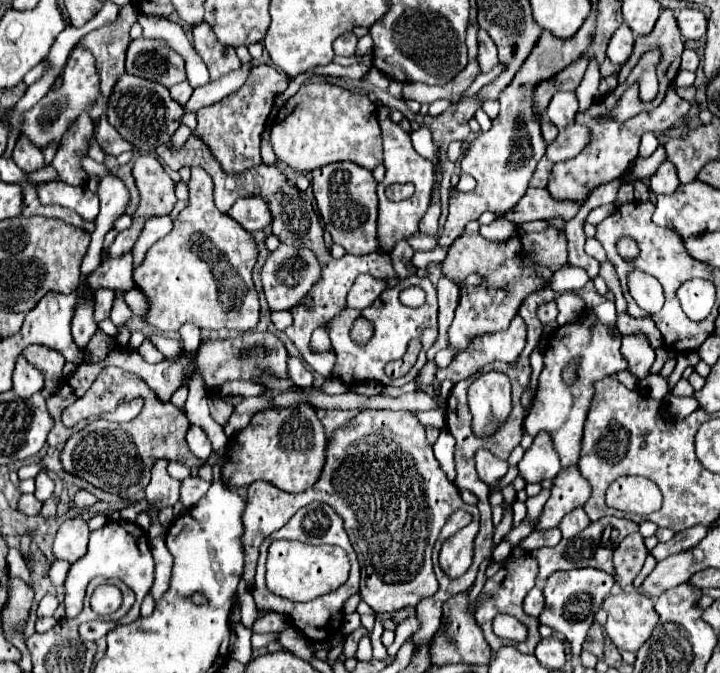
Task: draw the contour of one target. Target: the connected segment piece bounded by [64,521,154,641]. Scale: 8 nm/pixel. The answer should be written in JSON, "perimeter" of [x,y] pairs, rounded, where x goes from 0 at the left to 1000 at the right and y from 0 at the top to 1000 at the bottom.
{"perimeter":[[[153,774],[142,786],[128,789],[125,807],[122,807],[122,822],[97,842],[92,866],[89,866],[89,875],[92,875],[92,890],[89,890],[92,917],[106,917],[114,908],[114,893],[117,893],[117,884],[119,884],[122,863],[128,863],[131,857],[147,857],[147,860],[161,857],[161,860],[172,863],[186,878],[189,896],[183,899],[183,905],[167,923],[132,921],[113,929],[110,942],[117,952],[135,952],[139,947],[144,947],[153,935],[158,935],[167,926],[181,927],[194,914],[197,890],[214,866],[214,834],[211,834],[203,789],[197,783],[192,783],[189,777],[181,777],[181,774]]]}

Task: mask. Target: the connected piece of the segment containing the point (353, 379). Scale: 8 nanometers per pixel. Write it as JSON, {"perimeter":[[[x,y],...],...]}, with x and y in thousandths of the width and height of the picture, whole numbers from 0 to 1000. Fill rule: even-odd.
{"perimeter":[[[569,409],[569,412],[558,415],[547,429],[533,429],[531,438],[511,459],[503,459],[503,462],[475,459],[467,471],[461,471],[453,480],[453,486],[456,486],[456,498],[458,498],[458,507],[461,507],[461,519],[467,525],[464,557],[472,560],[478,569],[492,572],[492,569],[500,569],[500,566],[522,566],[522,569],[531,569],[531,572],[564,572],[586,548],[586,542],[592,539],[592,522],[608,504],[608,450],[606,450],[606,429],[603,429],[603,423],[594,415],[581,415],[578,409]],[[569,423],[583,423],[592,432],[592,450],[586,456],[581,456],[581,459],[564,456],[553,444],[556,432],[564,429],[564,426],[569,426]],[[494,471],[508,471],[519,483],[519,495],[522,495],[519,504],[522,504],[522,510],[511,510],[511,513],[494,513],[494,510],[489,510],[489,504],[486,504],[486,483],[492,480]],[[572,504],[586,504],[586,522],[581,527],[578,542],[558,563],[542,563],[536,557],[536,551],[533,551],[536,539],[544,536],[544,533],[556,533],[564,525],[567,510]]]}

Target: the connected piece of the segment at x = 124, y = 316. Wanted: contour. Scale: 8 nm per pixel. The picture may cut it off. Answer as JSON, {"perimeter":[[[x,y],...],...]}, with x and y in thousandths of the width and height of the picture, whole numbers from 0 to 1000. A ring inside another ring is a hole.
{"perimeter":[[[167,432],[161,441],[164,441],[164,444],[158,447],[158,459],[156,459],[153,474],[156,474],[156,480],[158,480],[158,483],[169,486],[169,483],[175,483],[175,480],[178,480],[178,474],[183,471],[183,462],[181,462],[181,456],[172,450],[172,444],[169,444],[169,432]]]}

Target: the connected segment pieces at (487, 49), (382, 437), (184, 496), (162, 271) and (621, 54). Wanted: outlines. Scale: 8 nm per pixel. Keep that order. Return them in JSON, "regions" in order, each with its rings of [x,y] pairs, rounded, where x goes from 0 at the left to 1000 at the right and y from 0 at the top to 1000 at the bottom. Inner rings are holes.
{"regions":[[[[667,43],[664,46],[664,70],[667,70],[667,82],[664,82],[664,94],[669,108],[681,108],[689,97],[692,97],[692,79],[689,79],[689,67],[681,58],[681,52]]],[[[506,608],[483,632],[464,640],[456,658],[453,691],[433,730],[403,736],[367,715],[344,724],[342,759],[336,762],[336,813],[342,819],[336,859],[343,869],[353,865],[361,807],[433,744],[456,747],[478,771],[503,842],[500,887],[522,911],[550,908],[564,899],[578,902],[589,887],[606,881],[608,863],[600,848],[600,816],[614,780],[633,756],[653,759],[656,774],[614,810],[611,842],[622,857],[639,857],[656,840],[656,804],[667,779],[664,753],[642,744],[636,724],[611,697],[586,632],[569,614]],[[500,626],[511,637],[506,640],[508,649],[500,649]]],[[[258,709],[253,715],[253,721],[250,721],[250,744],[253,744],[253,750],[258,756],[269,753],[269,747],[275,747],[275,741],[286,736],[289,724],[292,724],[292,718],[281,715],[278,709]]],[[[278,248],[267,251],[261,281],[264,281],[261,308],[247,316],[239,343],[203,373],[200,388],[186,403],[186,421],[206,444],[206,462],[203,468],[197,468],[197,477],[228,495],[247,492],[258,480],[269,480],[275,489],[325,489],[333,495],[356,489],[361,474],[361,453],[358,465],[353,465],[350,397],[358,379],[353,355],[322,322],[300,311],[294,299],[294,266],[283,251]]],[[[867,34],[867,37],[861,37],[861,43],[847,58],[844,88],[853,97],[867,97],[875,88],[878,73],[881,73],[881,52],[878,52],[875,40],[869,40],[869,34]]]]}

